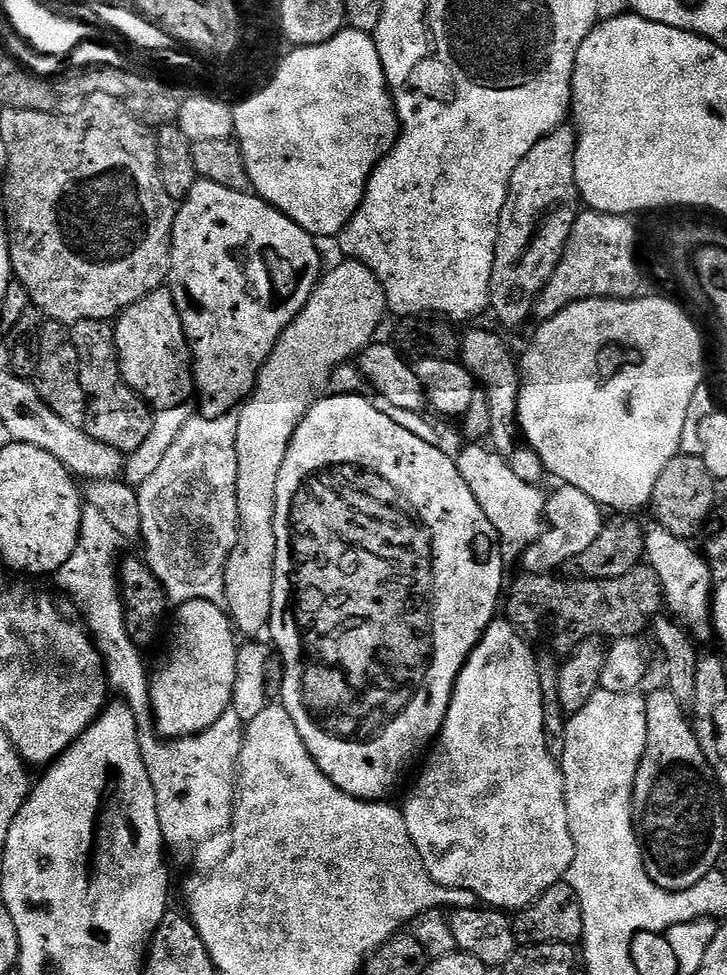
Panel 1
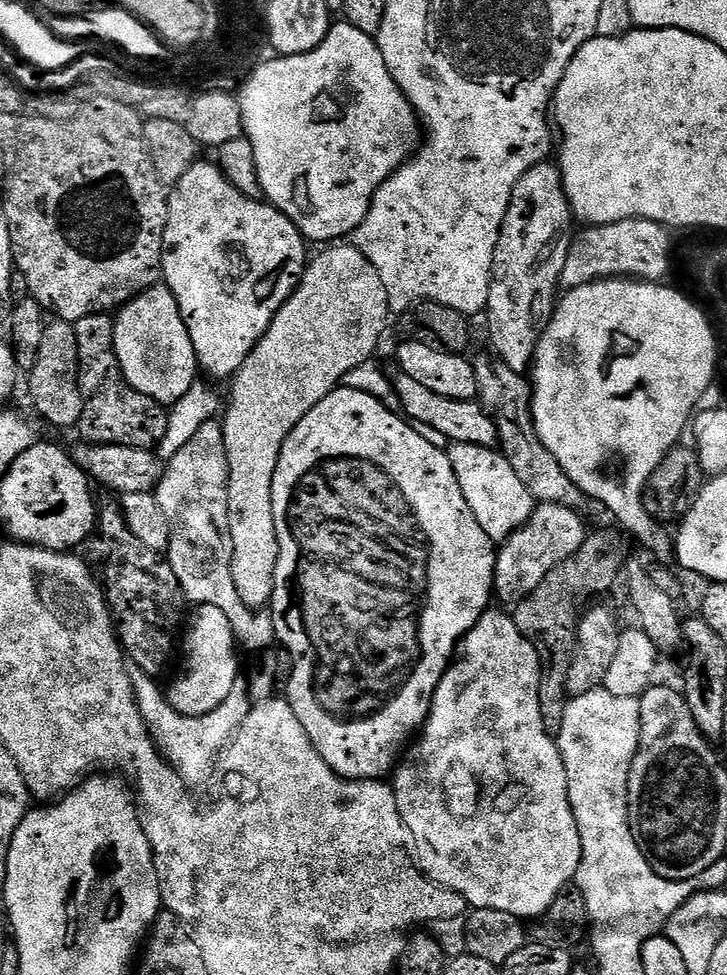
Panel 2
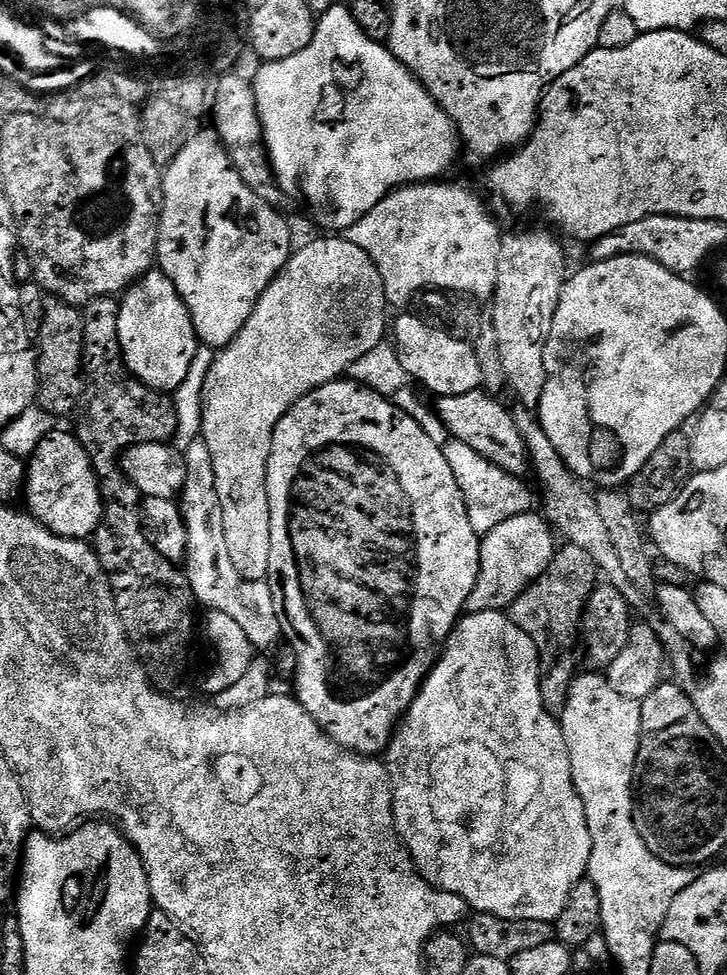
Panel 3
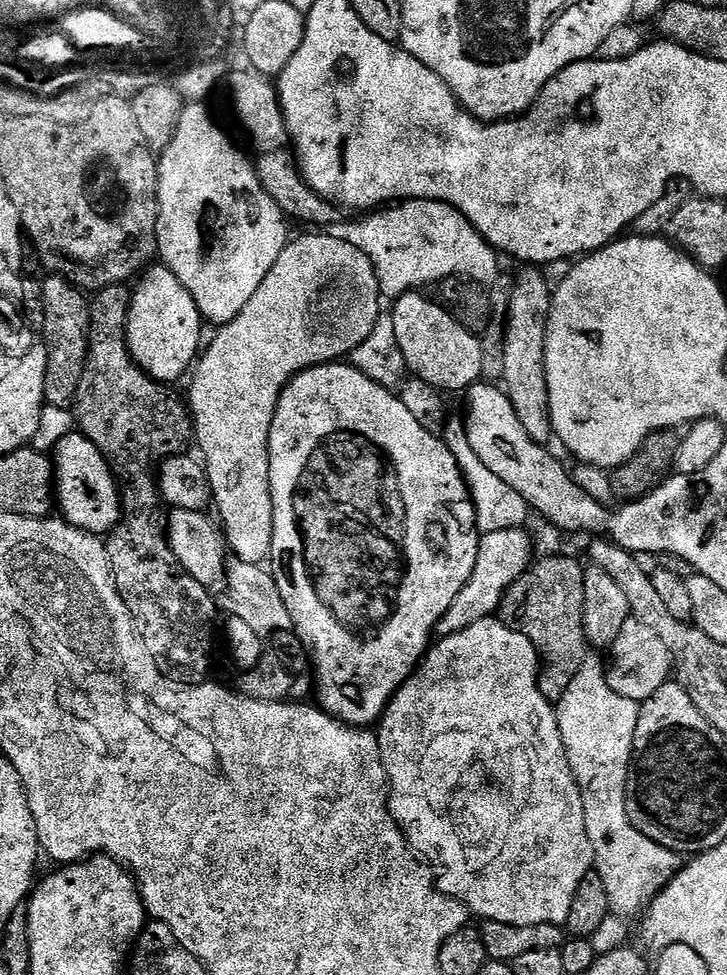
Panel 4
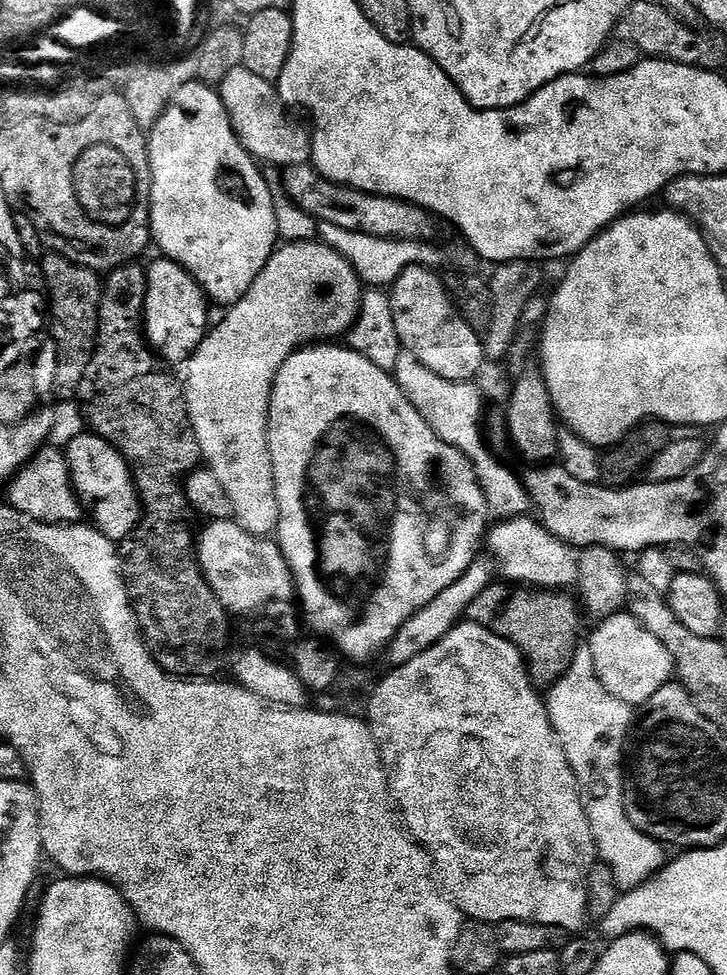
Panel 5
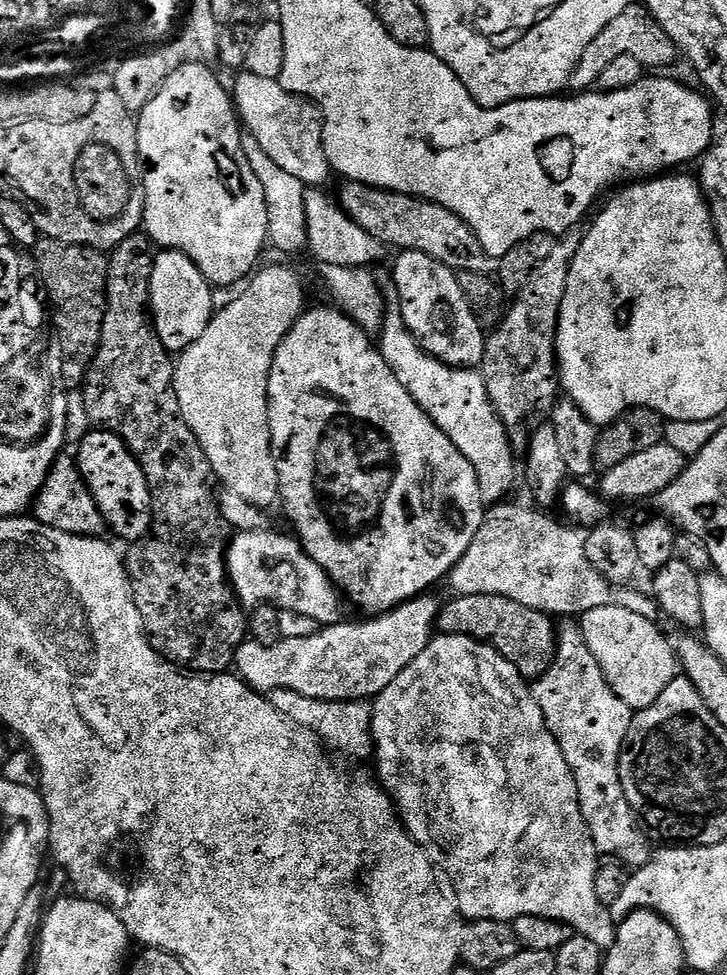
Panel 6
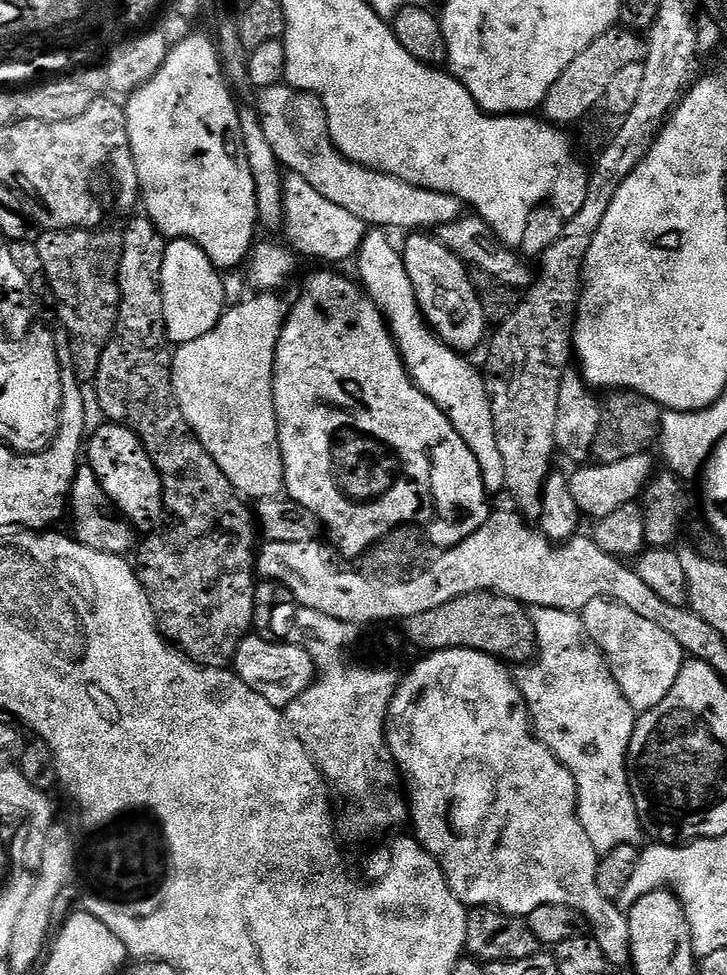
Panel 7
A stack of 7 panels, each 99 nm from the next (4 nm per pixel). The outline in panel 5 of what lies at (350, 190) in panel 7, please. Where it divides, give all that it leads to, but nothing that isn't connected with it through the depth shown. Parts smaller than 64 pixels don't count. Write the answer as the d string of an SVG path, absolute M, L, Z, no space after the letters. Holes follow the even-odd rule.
M243 66L230 71L226 78L221 80L218 85L218 91L222 102L226 106L226 114L232 123L234 134L242 142L242 146L248 151L252 159L257 162L270 164L277 169L285 170L299 164L307 164L312 158L312 132L309 125L303 124L300 120L295 120L291 116L289 105L285 104L284 99L280 97L277 85L266 78L258 78L258 74L250 74Z

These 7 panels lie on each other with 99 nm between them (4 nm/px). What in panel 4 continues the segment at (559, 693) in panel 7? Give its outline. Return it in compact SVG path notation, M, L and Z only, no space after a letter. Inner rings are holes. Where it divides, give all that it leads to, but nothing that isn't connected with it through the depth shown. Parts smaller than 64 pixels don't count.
M585 659L578 674L574 674L574 682L570 682L570 690L555 705L556 721L566 758L582 794L586 834L590 834L590 846L594 850L594 870L606 882L612 912L621 918L639 917L679 874L686 860L681 853L666 850L646 838L630 822L626 810L628 774L640 704L614 694L605 665L592 659Z

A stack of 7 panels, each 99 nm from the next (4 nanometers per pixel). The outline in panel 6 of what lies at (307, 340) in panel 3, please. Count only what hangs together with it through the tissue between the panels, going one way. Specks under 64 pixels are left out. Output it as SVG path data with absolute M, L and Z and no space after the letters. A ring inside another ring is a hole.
M261 267L259 271L251 277L250 283L247 285L249 288L246 289L241 296L234 297L221 312L219 309L219 311L213 315L210 326L206 326L206 334L202 334L202 338L198 338L198 342L194 342L194 346L190 346L184 352L179 353L178 359L175 361L175 366L178 406L182 406L182 414L190 426L190 430L194 430L194 438L198 438L198 442L202 446L206 458L212 463L212 471L217 481L219 481L224 488L229 488L230 490L236 491L237 494L242 494L242 498L246 498L246 502L254 502L254 506L268 510L271 509L270 506L272 503L277 503L277 501L280 500L278 466L272 453L272 435L270 434L270 422L268 421L268 379L270 378L270 370L274 362L274 354L278 350L281 342L286 338L288 331L295 326L296 319L304 315L306 303L304 304L304 284L300 281L300 276L294 269L263 268L264 267Z

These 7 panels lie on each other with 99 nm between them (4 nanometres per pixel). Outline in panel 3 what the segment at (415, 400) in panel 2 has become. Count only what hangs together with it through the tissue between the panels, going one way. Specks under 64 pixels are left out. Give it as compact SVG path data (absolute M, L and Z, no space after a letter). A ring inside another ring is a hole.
M481 390L457 396L442 396L435 401L436 412L451 439L466 442L482 458L497 464L511 476L527 477L530 472L528 447L516 425L516 417L499 404L495 395Z

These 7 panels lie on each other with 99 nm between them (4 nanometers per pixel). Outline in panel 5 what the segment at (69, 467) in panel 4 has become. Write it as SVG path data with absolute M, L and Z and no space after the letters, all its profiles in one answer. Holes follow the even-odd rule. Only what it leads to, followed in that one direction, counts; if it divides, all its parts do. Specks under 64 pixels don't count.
M85 434L74 438L66 449L70 474L72 475L72 485L78 494L81 504L84 505L85 513L92 516L91 523L99 528L100 533L107 540L113 542L123 542L132 535L132 531L138 526L140 521L140 493L136 491L136 484L132 481L132 469L128 461L122 458L122 454L110 442L106 442L101 436L95 434Z

